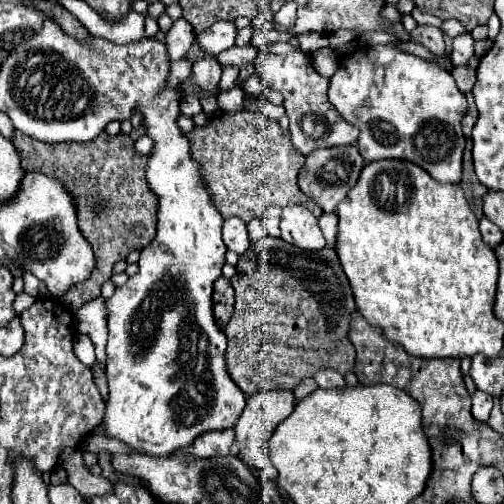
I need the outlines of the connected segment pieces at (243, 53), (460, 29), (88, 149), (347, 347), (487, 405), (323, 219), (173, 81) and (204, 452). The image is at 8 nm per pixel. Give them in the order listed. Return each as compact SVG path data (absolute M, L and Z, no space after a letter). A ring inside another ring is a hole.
M250 44L242 47L233 46L228 50L221 52L217 57L217 61L222 66L247 66L253 64L257 57L257 50Z
M447 19L447 21L443 21L441 29L443 29L443 33L447 33L451 39L455 39L455 37L459 37L459 35L465 33L463 23L457 21L457 19Z
M15 131L13 145L23 157L21 165L25 171L39 171L61 179L75 197L79 229L95 253L95 269L91 277L79 285L73 285L63 295L69 309L77 311L83 303L101 293L101 285L111 277L111 269L117 261L125 259L133 249L143 249L149 245L151 235L155 235L157 197L151 193L145 181L147 155L135 155L131 137L123 133L115 137L101 133L87 143L49 145Z
M263 237L259 239L257 243L251 243L251 247L247 249L245 255L239 257L239 263L235 265L237 273L231 277L231 285L235 289L235 313L231 317L231 321L227 323L227 327L223 329L223 333L227 335L227 353L225 353L225 363L227 363L227 371L231 375L231 379L241 387L241 391L251 397L255 395L257 391L269 391L269 389L293 389L301 379L305 377L313 377L317 369L323 369L323 367L331 367L339 373L349 373L353 371L353 365L355 365L355 349L349 341L349 321L351 321L351 313L355 309L355 299L353 299L353 293L351 293L351 287L349 287L349 281L343 273L343 267L339 265L339 257L335 253L335 249L321 249L319 253L299 253L295 247L287 245L283 239L279 237Z
M477 389L475 395L473 395L473 407L471 407L473 417L479 419L479 421L487 421L489 413L491 413L491 407L493 407L493 397Z
M323 213L323 215L319 217L319 227L321 227L321 231L323 231L329 247L335 247L337 223L339 223L339 217L335 217L335 213Z
M179 59L179 61L171 61L171 75L169 75L169 85L177 87L179 83L183 83L189 75L191 75L191 67L193 67L193 61L191 59Z
M233 429L203 433L193 445L181 449L183 453L193 453L199 457L226 456L234 442Z

